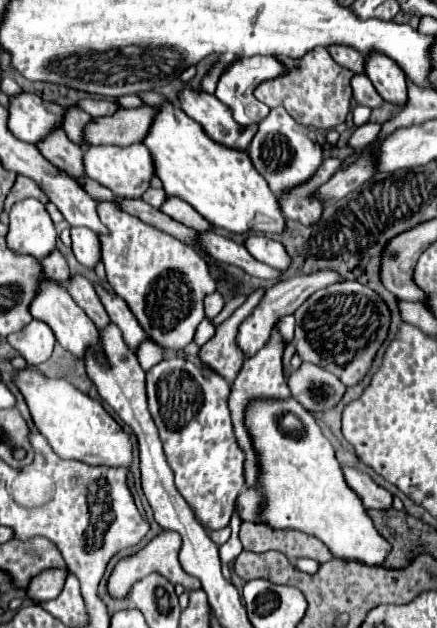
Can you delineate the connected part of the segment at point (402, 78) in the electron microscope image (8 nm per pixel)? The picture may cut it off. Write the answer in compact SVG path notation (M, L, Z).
M372 52L366 58L366 76L372 80L376 92L392 104L406 104L406 74L398 64L382 52Z

